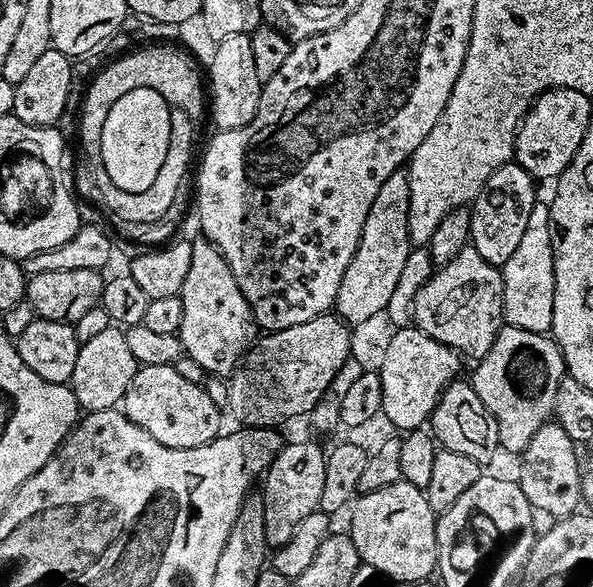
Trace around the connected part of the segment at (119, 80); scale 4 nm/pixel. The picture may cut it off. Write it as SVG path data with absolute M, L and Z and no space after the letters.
M148 43L133 48L131 51L136 57L130 51L125 52L128 61L124 61L124 65L116 65L113 60L107 62L112 67L112 73L108 73L108 77L112 77L112 89L128 89L128 85L134 85L136 88L146 87L158 91L158 95L166 99L169 109L184 111L196 123L206 113L206 85L201 70L200 73L196 70L191 55L174 44L176 43Z

